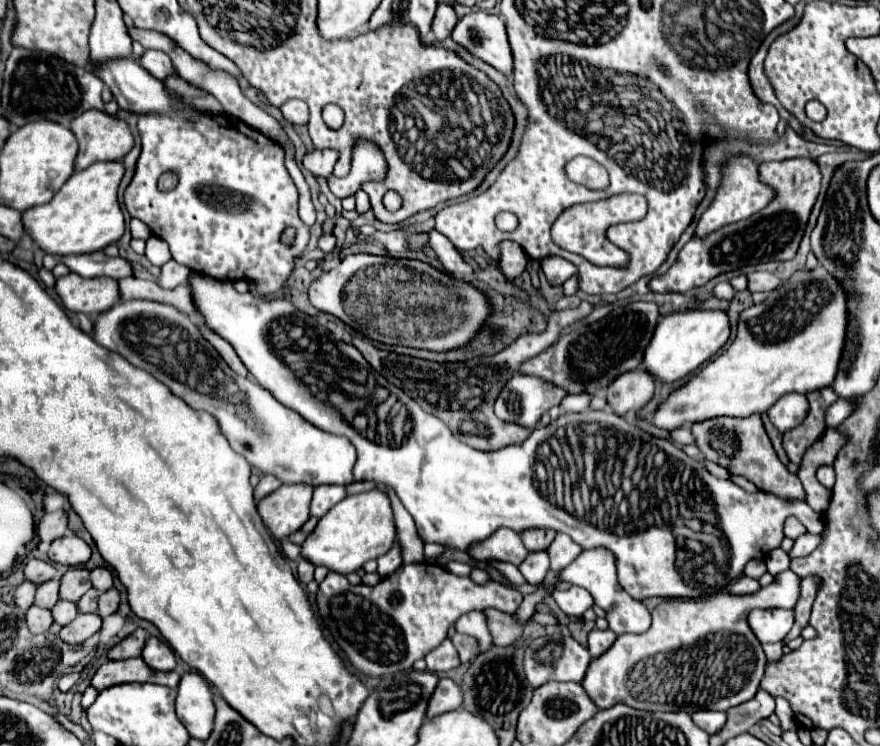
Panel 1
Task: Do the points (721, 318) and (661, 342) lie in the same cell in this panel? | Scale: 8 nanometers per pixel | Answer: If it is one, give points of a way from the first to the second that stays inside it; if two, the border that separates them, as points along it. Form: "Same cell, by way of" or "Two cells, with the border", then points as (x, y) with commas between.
Same cell, by way of (711, 321), (701, 330)

